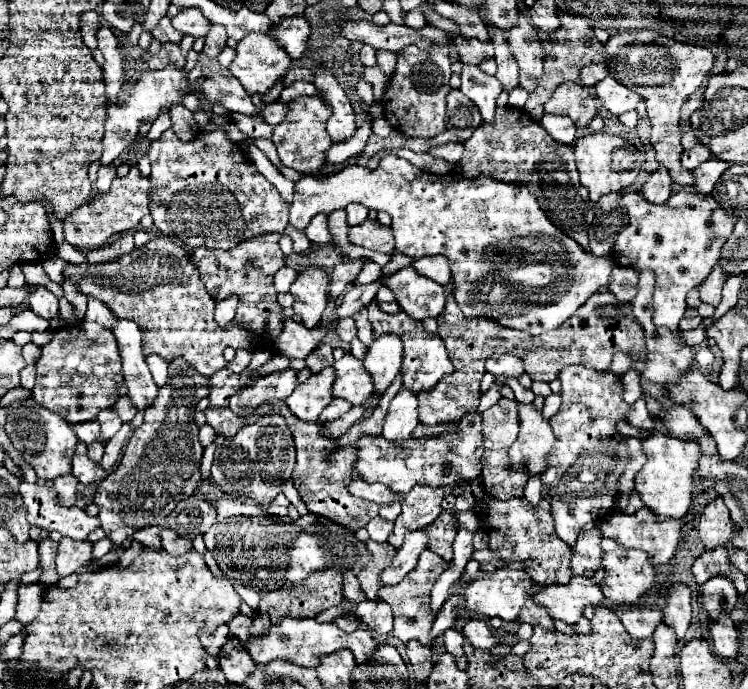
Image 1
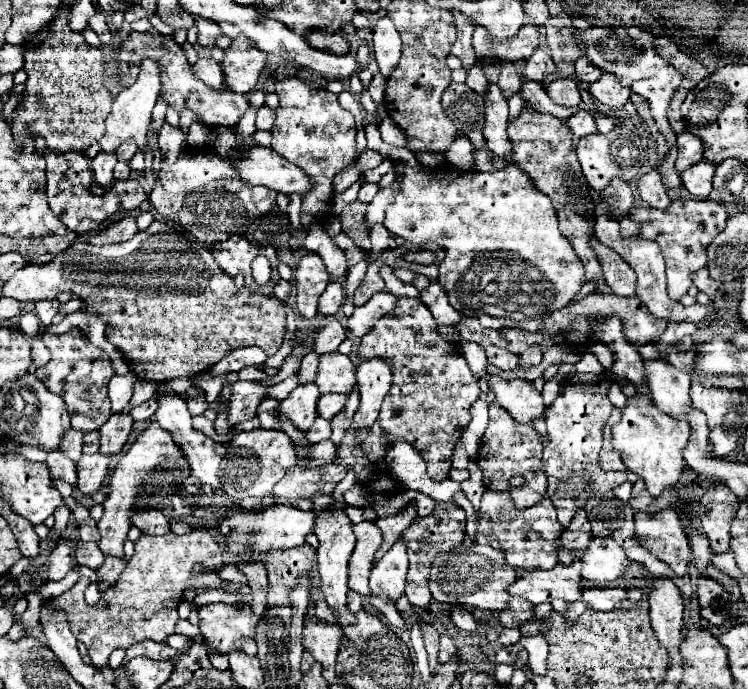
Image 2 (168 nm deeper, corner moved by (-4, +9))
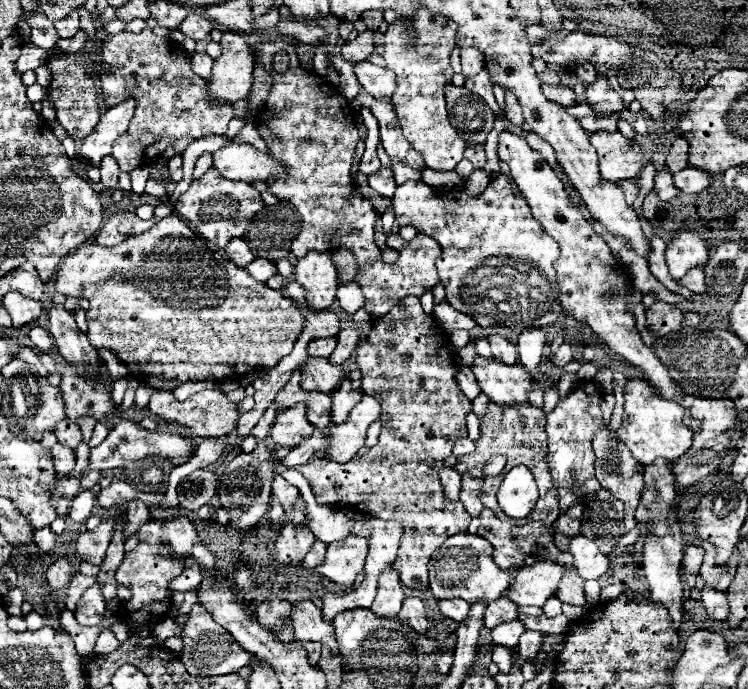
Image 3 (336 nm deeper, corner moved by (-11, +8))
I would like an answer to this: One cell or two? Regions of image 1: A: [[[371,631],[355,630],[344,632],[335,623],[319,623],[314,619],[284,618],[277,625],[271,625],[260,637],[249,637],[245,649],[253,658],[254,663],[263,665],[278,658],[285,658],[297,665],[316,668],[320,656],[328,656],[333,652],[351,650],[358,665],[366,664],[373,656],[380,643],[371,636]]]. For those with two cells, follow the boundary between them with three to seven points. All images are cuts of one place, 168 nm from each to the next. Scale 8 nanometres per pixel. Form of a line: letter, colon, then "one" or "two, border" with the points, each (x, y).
A: one

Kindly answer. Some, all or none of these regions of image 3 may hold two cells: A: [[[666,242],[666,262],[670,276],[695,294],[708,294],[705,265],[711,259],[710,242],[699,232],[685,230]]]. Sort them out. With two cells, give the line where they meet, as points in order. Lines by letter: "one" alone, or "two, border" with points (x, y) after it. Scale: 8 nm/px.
A: two, border (704, 267), (701, 265), (692, 267), (682, 278), (676, 280)

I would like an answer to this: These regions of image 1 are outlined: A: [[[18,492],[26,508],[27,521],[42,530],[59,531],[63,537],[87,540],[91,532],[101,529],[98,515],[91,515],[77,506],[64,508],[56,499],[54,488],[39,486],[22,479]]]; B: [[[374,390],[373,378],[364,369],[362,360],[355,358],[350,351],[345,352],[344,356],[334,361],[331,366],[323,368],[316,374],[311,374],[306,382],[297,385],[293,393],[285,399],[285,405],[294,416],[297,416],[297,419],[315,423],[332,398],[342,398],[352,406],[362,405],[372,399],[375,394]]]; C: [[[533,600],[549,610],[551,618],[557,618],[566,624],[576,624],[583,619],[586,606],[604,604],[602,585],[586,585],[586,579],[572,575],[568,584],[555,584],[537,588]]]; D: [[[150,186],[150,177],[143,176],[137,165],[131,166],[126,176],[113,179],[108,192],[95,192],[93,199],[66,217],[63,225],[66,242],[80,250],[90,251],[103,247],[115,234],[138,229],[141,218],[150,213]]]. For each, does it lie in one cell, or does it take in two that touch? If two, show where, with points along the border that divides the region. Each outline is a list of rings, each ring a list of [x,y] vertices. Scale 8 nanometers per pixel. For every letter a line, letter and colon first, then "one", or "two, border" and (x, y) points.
A: one
B: two, border (332, 364), (334, 376), (331, 392), (334, 396)
C: one
D: one

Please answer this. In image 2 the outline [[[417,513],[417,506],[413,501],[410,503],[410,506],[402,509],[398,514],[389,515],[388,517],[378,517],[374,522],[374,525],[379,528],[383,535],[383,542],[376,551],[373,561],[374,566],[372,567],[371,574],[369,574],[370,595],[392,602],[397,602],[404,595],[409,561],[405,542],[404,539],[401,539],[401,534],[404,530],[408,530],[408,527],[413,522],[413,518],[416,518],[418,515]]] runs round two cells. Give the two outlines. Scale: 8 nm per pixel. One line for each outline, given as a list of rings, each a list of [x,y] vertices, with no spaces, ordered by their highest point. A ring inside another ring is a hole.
[[[413,501],[410,503],[410,506],[402,509],[396,515],[378,517],[378,519],[376,519],[374,525],[381,531],[383,542],[376,551],[376,556],[373,561],[374,565],[379,563],[386,551],[389,551],[389,548],[401,538],[403,531],[408,530],[408,527],[410,527],[413,522],[413,518],[416,518],[418,515],[417,513],[417,506]]]
[[[400,538],[372,567],[369,574],[370,595],[397,602],[404,595],[408,567],[407,549],[404,539]]]

